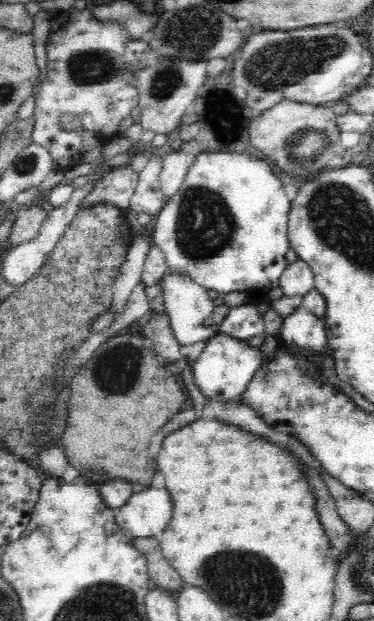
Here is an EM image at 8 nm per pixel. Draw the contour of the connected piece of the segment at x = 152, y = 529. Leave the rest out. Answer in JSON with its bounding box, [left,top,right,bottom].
[114,488,172,538]

